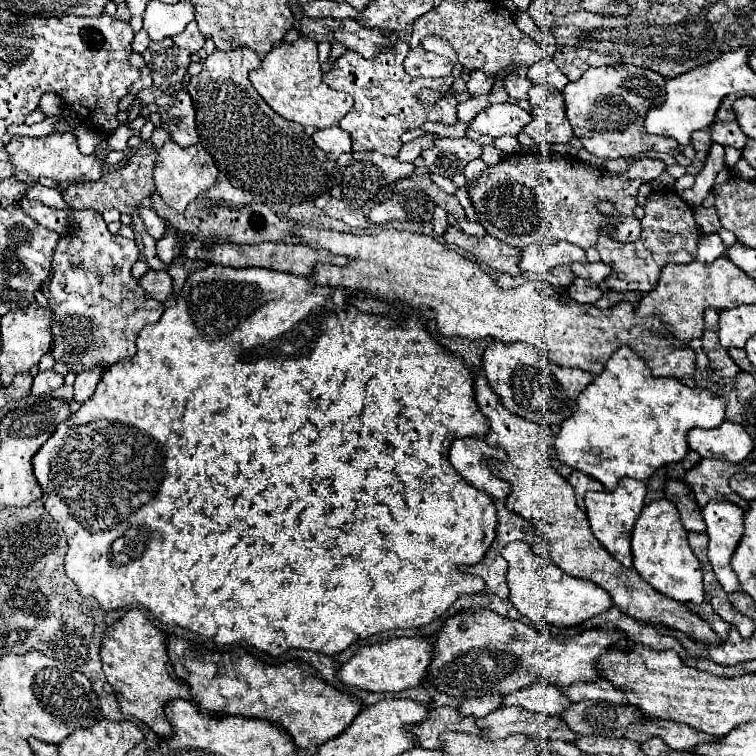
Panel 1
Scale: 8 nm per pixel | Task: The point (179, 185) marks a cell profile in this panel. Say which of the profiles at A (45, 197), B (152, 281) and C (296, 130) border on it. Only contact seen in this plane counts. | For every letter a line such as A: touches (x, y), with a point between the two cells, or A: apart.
A: apart
B: apart
C: touches (211, 156)

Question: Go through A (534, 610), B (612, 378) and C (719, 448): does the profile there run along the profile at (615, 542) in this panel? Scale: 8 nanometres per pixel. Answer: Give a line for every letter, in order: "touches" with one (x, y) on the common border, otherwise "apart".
A: apart
B: touches (624, 477)
C: apart

